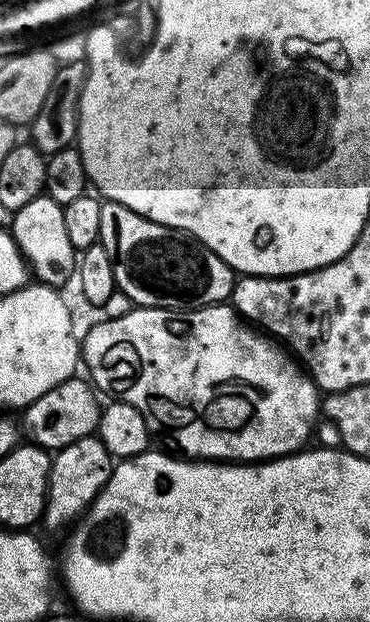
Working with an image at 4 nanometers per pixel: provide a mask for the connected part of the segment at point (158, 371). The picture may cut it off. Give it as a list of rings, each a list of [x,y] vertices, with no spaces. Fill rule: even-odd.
[[[215,305],[184,311],[134,307],[122,316],[106,317],[102,321],[87,333],[86,339],[84,335],[80,343],[80,355],[84,367],[94,378],[93,386],[111,391],[115,400],[134,406],[143,415],[149,434],[167,439],[175,452],[194,461],[253,463],[297,453],[309,444],[306,442],[314,431],[318,415],[320,419],[318,388],[289,350],[243,322],[233,306]],[[262,347],[267,351],[266,359],[258,359]]]

